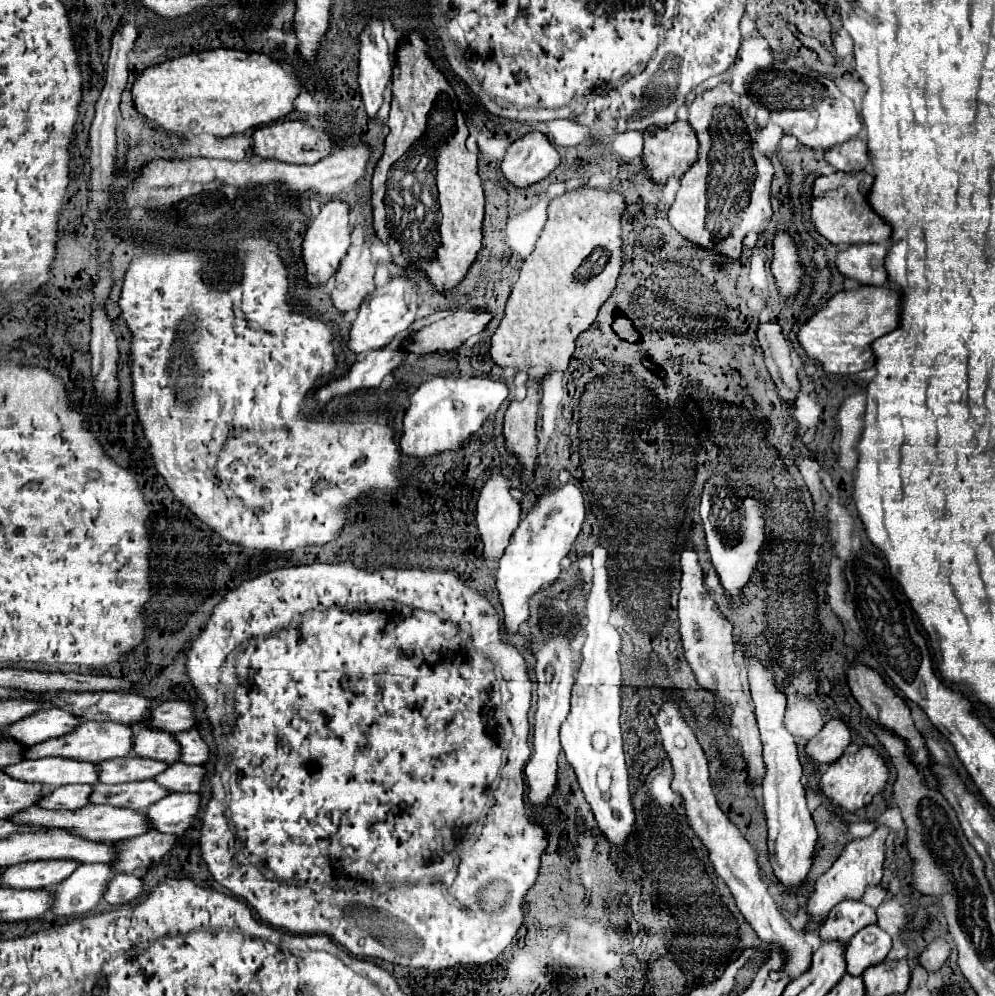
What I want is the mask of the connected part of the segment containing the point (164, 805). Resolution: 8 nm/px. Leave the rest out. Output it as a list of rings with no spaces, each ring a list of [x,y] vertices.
[[[168,794],[162,800],[154,802],[144,816],[152,830],[160,834],[184,834],[194,816],[198,814],[200,796],[198,794]]]

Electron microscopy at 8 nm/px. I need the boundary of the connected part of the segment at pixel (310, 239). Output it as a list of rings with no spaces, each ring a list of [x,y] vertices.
[[[330,200],[322,206],[320,214],[312,220],[302,244],[302,258],[308,270],[306,276],[308,282],[312,286],[322,286],[338,270],[338,264],[342,256],[346,256],[348,246],[350,246],[350,206],[342,200]]]

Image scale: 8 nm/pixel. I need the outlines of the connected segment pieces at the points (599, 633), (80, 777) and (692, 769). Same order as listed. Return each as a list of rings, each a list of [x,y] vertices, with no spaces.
[[[596,546],[592,550],[592,586],[586,602],[586,642],[582,648],[584,662],[578,670],[576,682],[572,686],[572,706],[566,722],[560,728],[562,750],[566,760],[572,764],[580,788],[592,806],[596,822],[608,842],[622,846],[630,832],[634,830],[634,806],[628,784],[628,768],[622,752],[620,734],[620,634],[608,622],[612,602],[610,602],[610,572],[608,572],[608,550]]]
[[[42,758],[42,760],[22,760],[2,768],[14,780],[44,784],[50,788],[68,786],[68,784],[94,784],[94,764],[74,764],[74,760]]]
[[[662,690],[662,704],[656,714],[656,726],[662,736],[662,746],[668,752],[674,768],[674,782],[672,788],[680,792],[684,798],[684,808],[686,808],[686,818],[690,828],[696,832],[696,836],[704,842],[704,846],[710,852],[710,862],[714,864],[716,874],[728,884],[740,912],[748,920],[748,924],[756,930],[758,938],[764,942],[774,942],[780,944],[788,956],[786,962],[786,976],[798,978],[810,968],[810,958],[812,958],[812,948],[806,944],[802,932],[794,930],[790,922],[782,916],[778,910],[770,888],[766,880],[760,876],[760,866],[758,866],[758,854],[756,850],[748,844],[748,840],[740,834],[740,830],[728,820],[728,816],[718,808],[716,796],[712,792],[712,784],[708,778],[708,762],[704,756],[704,750],[700,742],[696,740],[694,730],[688,726],[688,722],[682,716],[680,704],[672,698],[672,690]]]

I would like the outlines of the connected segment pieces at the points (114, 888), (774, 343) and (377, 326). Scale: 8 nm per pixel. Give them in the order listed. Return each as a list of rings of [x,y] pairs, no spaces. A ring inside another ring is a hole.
[[[116,874],[108,886],[106,886],[106,892],[104,892],[104,900],[112,906],[116,904],[128,904],[132,900],[136,900],[142,892],[142,880],[136,878],[136,876],[122,876],[122,874]]]
[[[762,324],[758,330],[758,342],[764,350],[764,362],[778,386],[778,394],[794,404],[798,396],[798,378],[796,368],[790,358],[790,344],[782,336],[782,328],[778,324]]]
[[[404,274],[390,278],[390,282],[386,282],[380,288],[374,288],[360,304],[358,318],[352,324],[348,348],[352,352],[366,352],[390,344],[390,340],[394,340],[396,334],[402,334],[410,328],[410,324],[416,320],[416,312],[418,312],[418,286]]]

